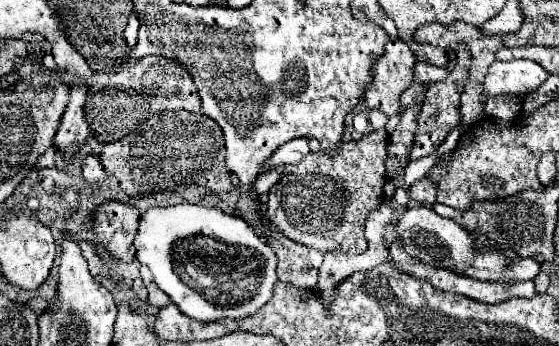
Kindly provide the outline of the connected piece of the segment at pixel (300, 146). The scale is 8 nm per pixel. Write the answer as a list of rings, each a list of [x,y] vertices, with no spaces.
[[[294,138],[286,144],[282,144],[274,154],[272,158],[268,158],[268,162],[264,162],[264,166],[260,168],[260,172],[268,172],[276,166],[284,166],[284,164],[296,164],[300,162],[306,154],[310,154],[310,148],[308,148],[308,140],[306,138]]]

